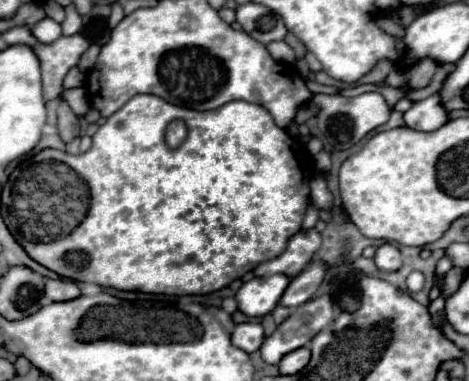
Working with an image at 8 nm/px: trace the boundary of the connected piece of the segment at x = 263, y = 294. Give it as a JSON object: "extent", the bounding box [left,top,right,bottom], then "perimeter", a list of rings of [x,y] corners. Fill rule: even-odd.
{"extent":[235,274,289,316],"perimeter":[[[273,274],[273,276],[253,278],[245,282],[235,296],[239,302],[239,310],[245,316],[265,316],[273,312],[287,284],[289,278],[285,274]]]}

